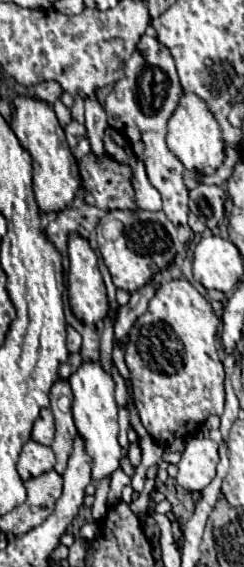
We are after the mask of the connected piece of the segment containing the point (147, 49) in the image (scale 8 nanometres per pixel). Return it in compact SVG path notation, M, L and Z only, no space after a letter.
M143 35L135 53L125 65L125 77L119 79L111 93L105 99L105 113L109 127L125 137L125 141L135 147L135 143L143 143L145 153L135 153L147 167L147 177L151 185L161 193L163 199L163 213L169 217L173 225L187 225L187 187L183 183L183 165L181 161L169 151L165 143L167 121L179 105L183 89L179 85L179 77L175 71L175 61L169 49L159 43L155 37Z

